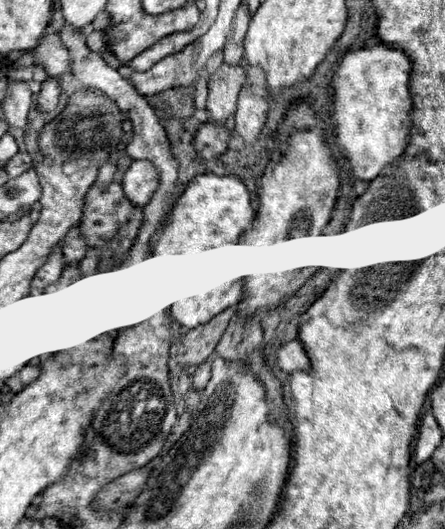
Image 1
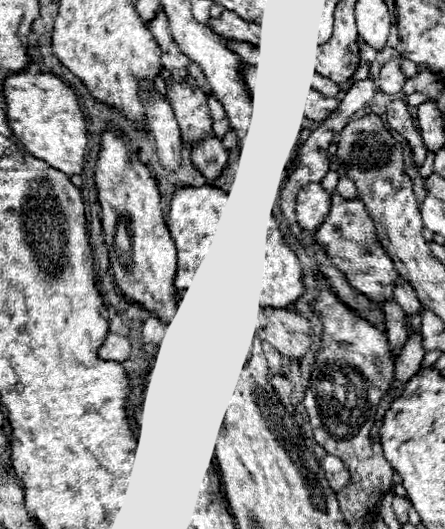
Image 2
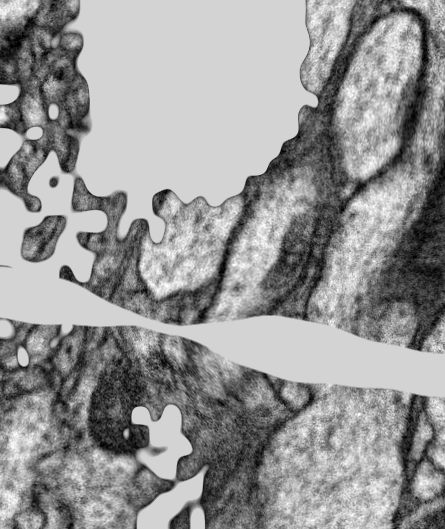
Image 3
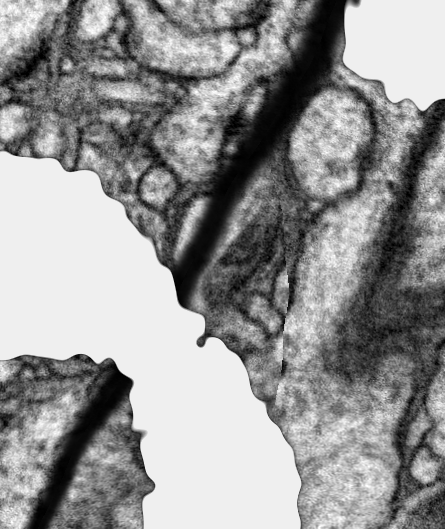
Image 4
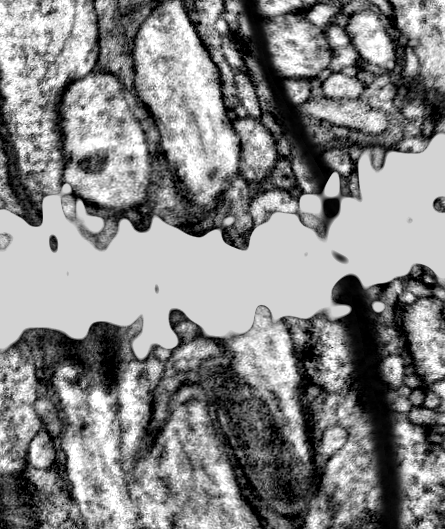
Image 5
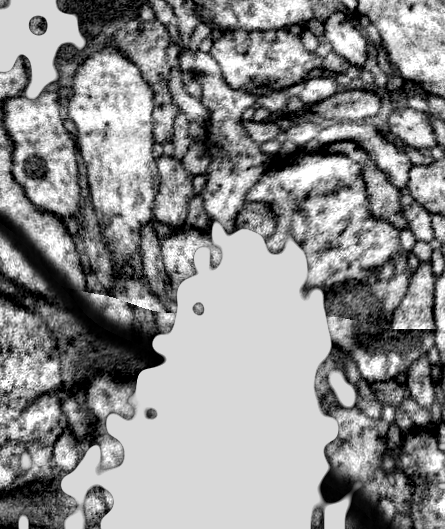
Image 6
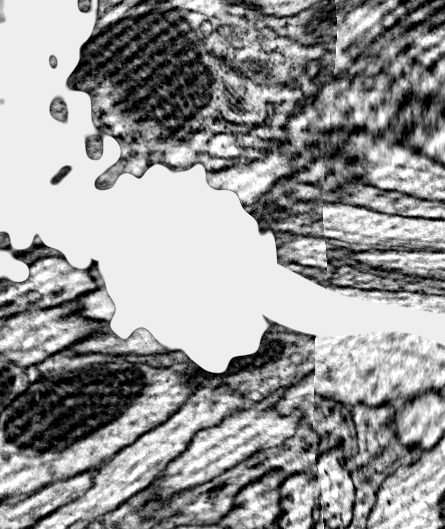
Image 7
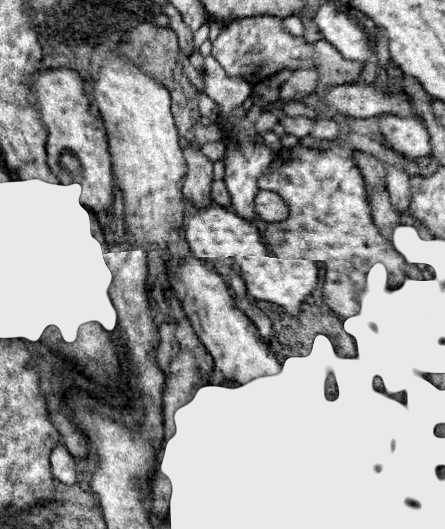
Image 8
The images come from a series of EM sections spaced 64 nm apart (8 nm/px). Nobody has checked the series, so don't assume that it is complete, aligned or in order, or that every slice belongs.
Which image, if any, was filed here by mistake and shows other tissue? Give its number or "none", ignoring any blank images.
7

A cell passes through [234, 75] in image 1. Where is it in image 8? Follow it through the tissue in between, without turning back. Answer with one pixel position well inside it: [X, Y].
[198, 187]

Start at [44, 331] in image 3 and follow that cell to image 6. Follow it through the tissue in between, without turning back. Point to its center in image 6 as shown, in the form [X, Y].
[421, 387]

